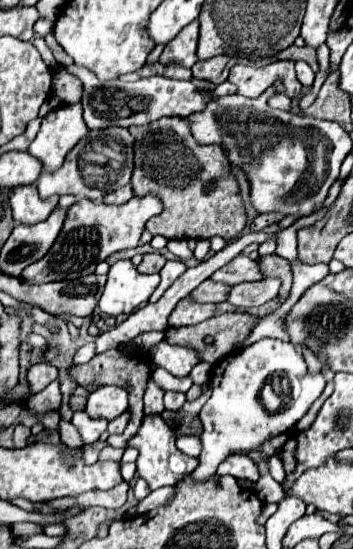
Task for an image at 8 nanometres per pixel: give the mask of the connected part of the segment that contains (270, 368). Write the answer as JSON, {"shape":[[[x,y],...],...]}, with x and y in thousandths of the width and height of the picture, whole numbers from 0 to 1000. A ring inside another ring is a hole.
{"shape":[[[748,616],[691,638],[674,638],[612,663],[601,670],[601,721],[578,736],[567,750],[567,765],[578,787],[567,845],[550,856],[555,874],[578,874],[612,860],[618,845],[657,823],[714,823],[731,820],[754,801],[816,787],[878,743],[878,736],[912,718],[924,703],[924,689],[912,678],[873,681],[873,667],[861,659],[856,641],[799,619]],[[799,692],[816,692],[816,714],[799,714]],[[748,703],[771,703],[771,718],[788,721],[788,743],[765,743],[748,736],[742,710]]]}

